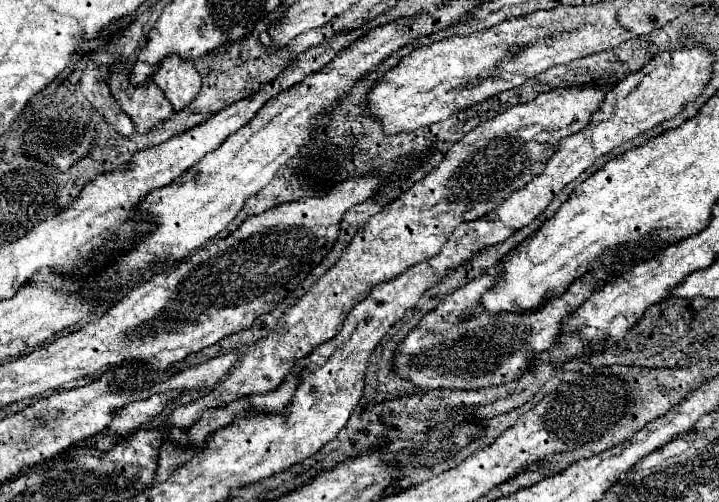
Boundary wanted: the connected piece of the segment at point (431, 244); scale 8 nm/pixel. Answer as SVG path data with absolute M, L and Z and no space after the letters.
M580 88L580 92L556 90L538 94L532 102L510 106L502 114L478 124L462 140L450 146L432 172L414 182L400 198L368 220L362 232L358 232L352 244L344 250L342 258L314 282L308 294L288 308L270 336L246 348L238 364L212 392L188 404L180 404L168 416L166 424L188 428L212 406L226 406L244 396L274 390L276 384L294 370L300 358L308 356L316 346L332 340L340 332L344 316L364 300L376 284L392 280L392 276L398 276L420 260L432 258L440 252L442 244L458 224L486 216L512 196L512 192L524 188L542 174L544 164L560 146L560 140L580 132L602 100L604 92L600 88Z

